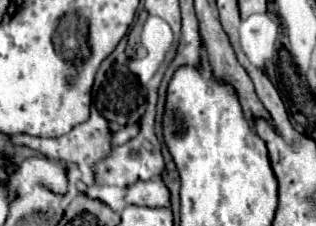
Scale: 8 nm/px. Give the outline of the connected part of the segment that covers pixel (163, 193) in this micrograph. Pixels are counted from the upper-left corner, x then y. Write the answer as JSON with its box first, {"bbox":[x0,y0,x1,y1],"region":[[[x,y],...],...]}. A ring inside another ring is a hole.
{"bbox":[126,177,170,207],"region":[[[160,177],[136,181],[126,189],[126,201],[144,207],[170,207],[170,191]]]}

